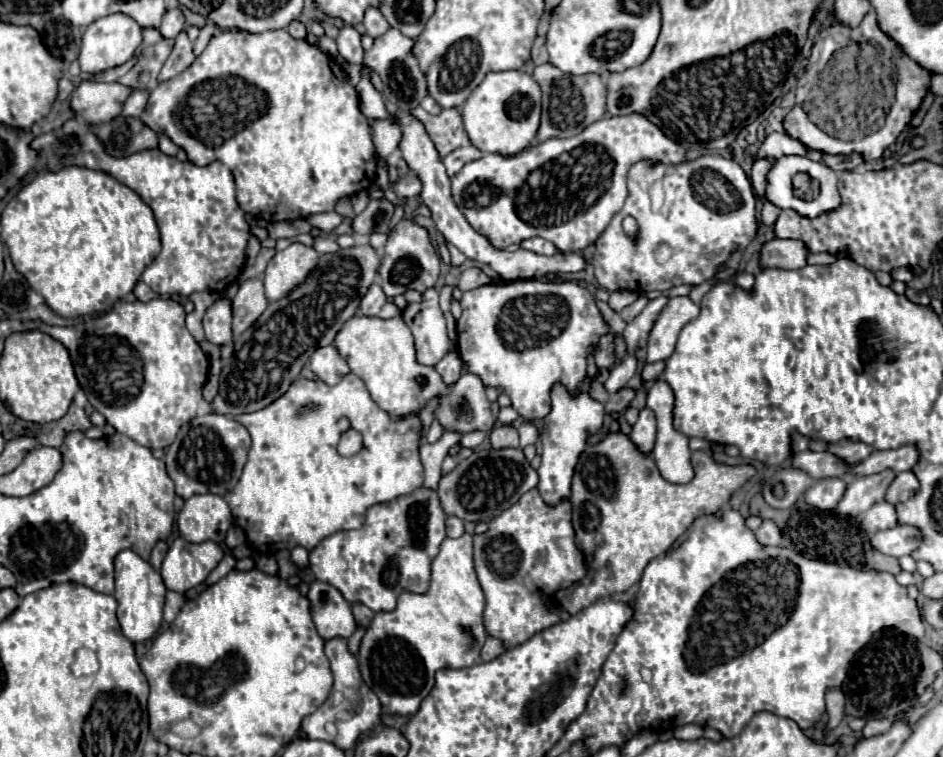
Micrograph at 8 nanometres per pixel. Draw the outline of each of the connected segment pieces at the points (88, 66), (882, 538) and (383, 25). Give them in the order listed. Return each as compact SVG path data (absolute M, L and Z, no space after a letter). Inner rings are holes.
M113 13L107 17L101 17L97 21L93 21L87 31L83 33L83 43L81 43L81 53L79 53L79 65L81 71L85 73L101 73L105 69L123 65L127 59L131 59L131 55L135 53L135 49L143 43L143 29L129 19L123 13Z
M909 525L885 529L885 531L879 531L871 537L873 549L877 549L883 555L891 555L891 557L909 555L913 549L919 547L919 541L921 541L919 529L909 527Z
M367 9L367 13L365 13L365 19L363 19L363 25L365 25L365 29L367 29L367 35L369 37L381 37L387 29L389 29L389 23L387 23L387 19L381 15L381 11L379 9Z

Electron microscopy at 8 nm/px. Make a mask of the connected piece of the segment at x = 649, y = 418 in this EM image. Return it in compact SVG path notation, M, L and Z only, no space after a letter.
M645 407L639 413L639 419L633 425L633 431L631 431L629 437L643 455L649 455L653 451L653 445L655 445L655 415L653 415L651 409Z

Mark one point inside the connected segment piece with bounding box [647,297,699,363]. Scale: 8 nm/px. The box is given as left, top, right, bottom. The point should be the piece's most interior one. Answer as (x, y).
(680, 310)

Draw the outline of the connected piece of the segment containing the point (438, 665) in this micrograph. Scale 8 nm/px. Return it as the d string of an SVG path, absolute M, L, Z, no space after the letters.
M461 535L459 539L445 539L441 543L441 551L433 561L431 569L431 585L427 593L415 595L415 593L401 593L397 601L397 609L391 613L377 613L371 621L357 659L359 669L365 679L365 683L373 689L373 693L379 697L385 713L397 713L397 715L415 715L419 711L421 699L429 695L429 691L435 685L435 673L439 669L461 669L471 667L477 663L481 655L481 647L485 645L485 639L489 637L483 623L483 611L485 611L485 595L475 575L473 565L473 539L471 535Z

